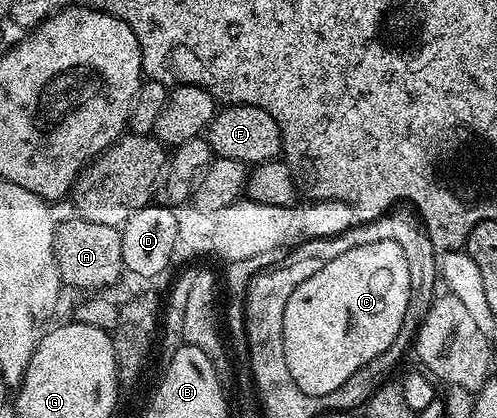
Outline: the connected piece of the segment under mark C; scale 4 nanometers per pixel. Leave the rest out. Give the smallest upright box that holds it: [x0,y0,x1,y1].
[283,241,411,395]

